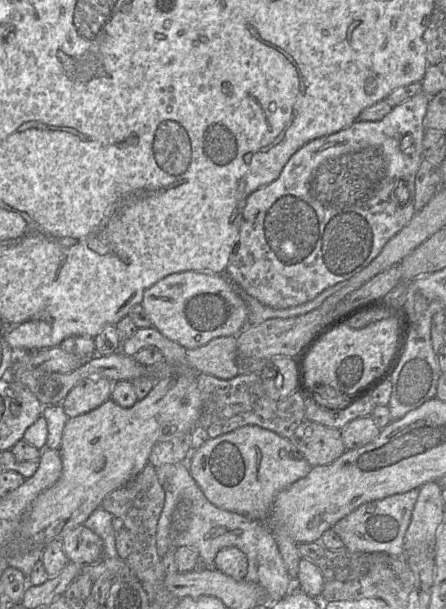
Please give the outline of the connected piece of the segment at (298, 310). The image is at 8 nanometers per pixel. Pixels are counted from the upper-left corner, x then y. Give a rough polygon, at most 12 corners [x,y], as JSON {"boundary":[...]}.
{"boundary":[[346,282],[326,288],[311,301],[284,309],[262,304],[238,285],[234,291],[247,306],[246,326],[267,319],[291,318],[319,307]]}

